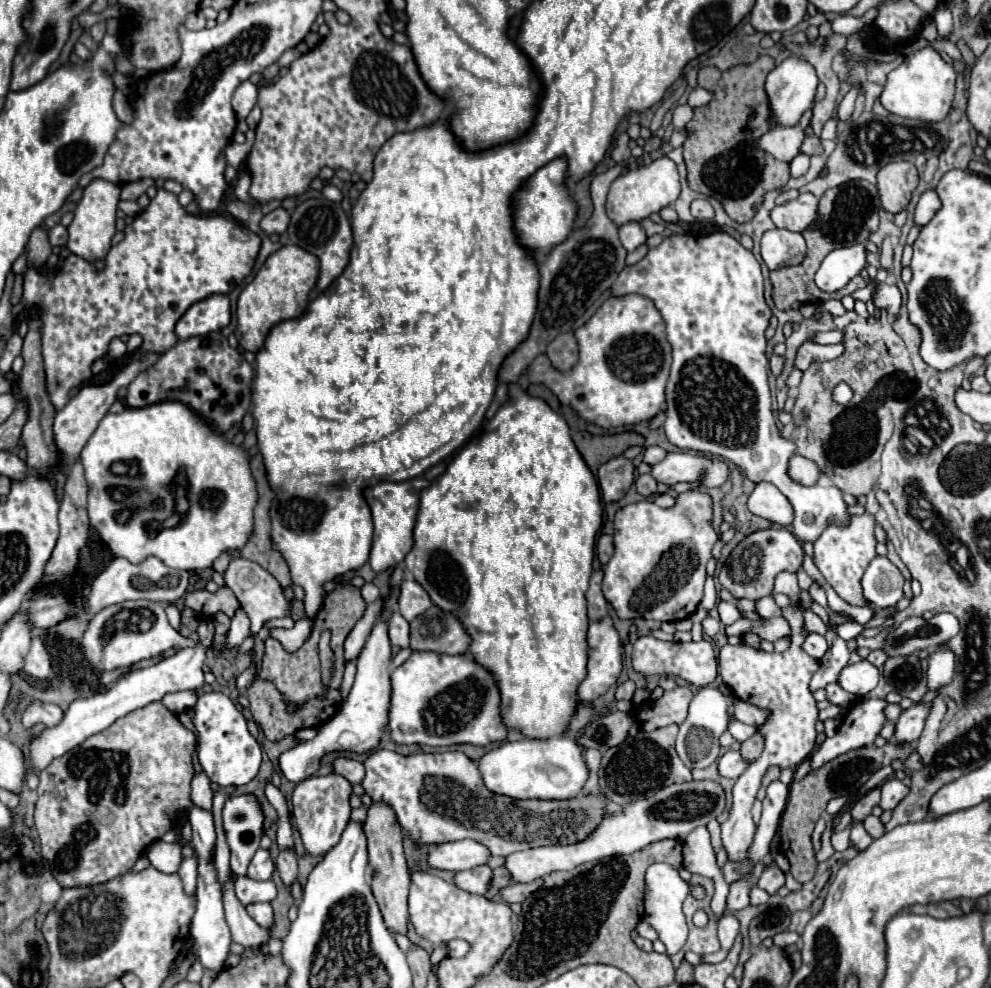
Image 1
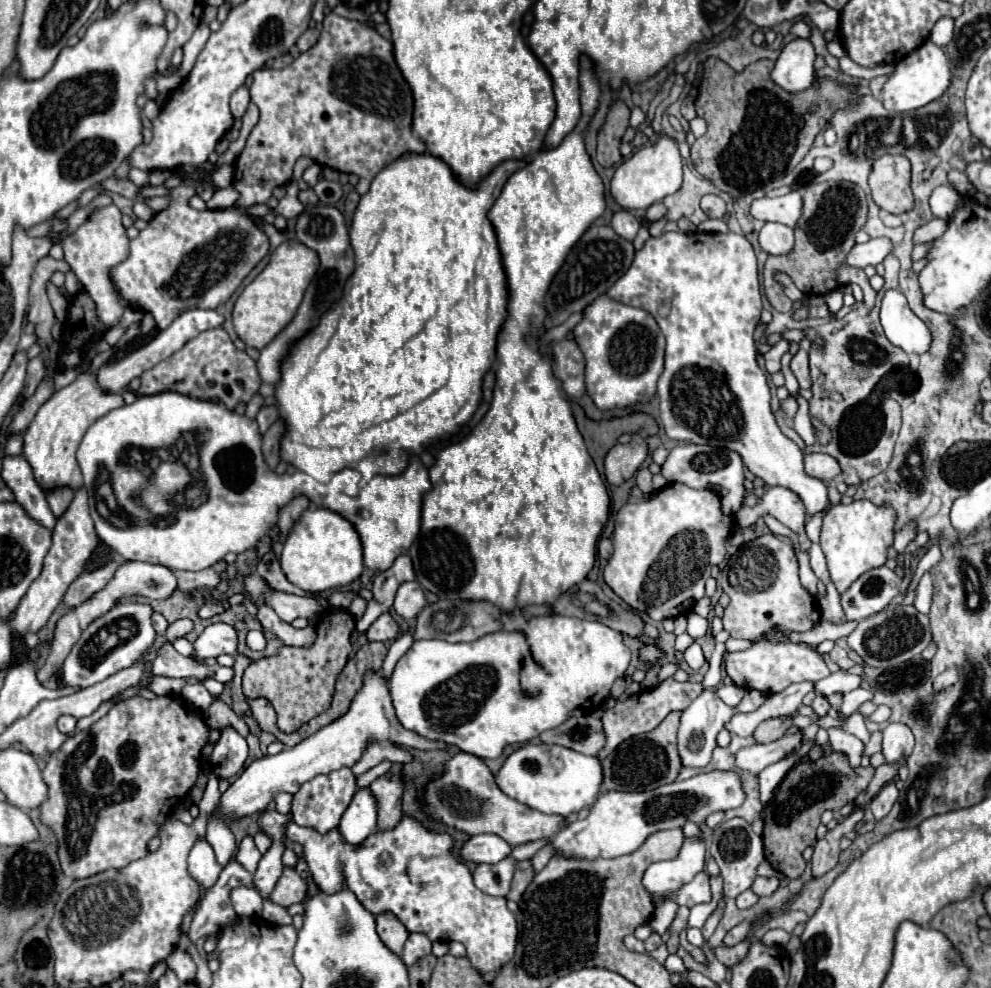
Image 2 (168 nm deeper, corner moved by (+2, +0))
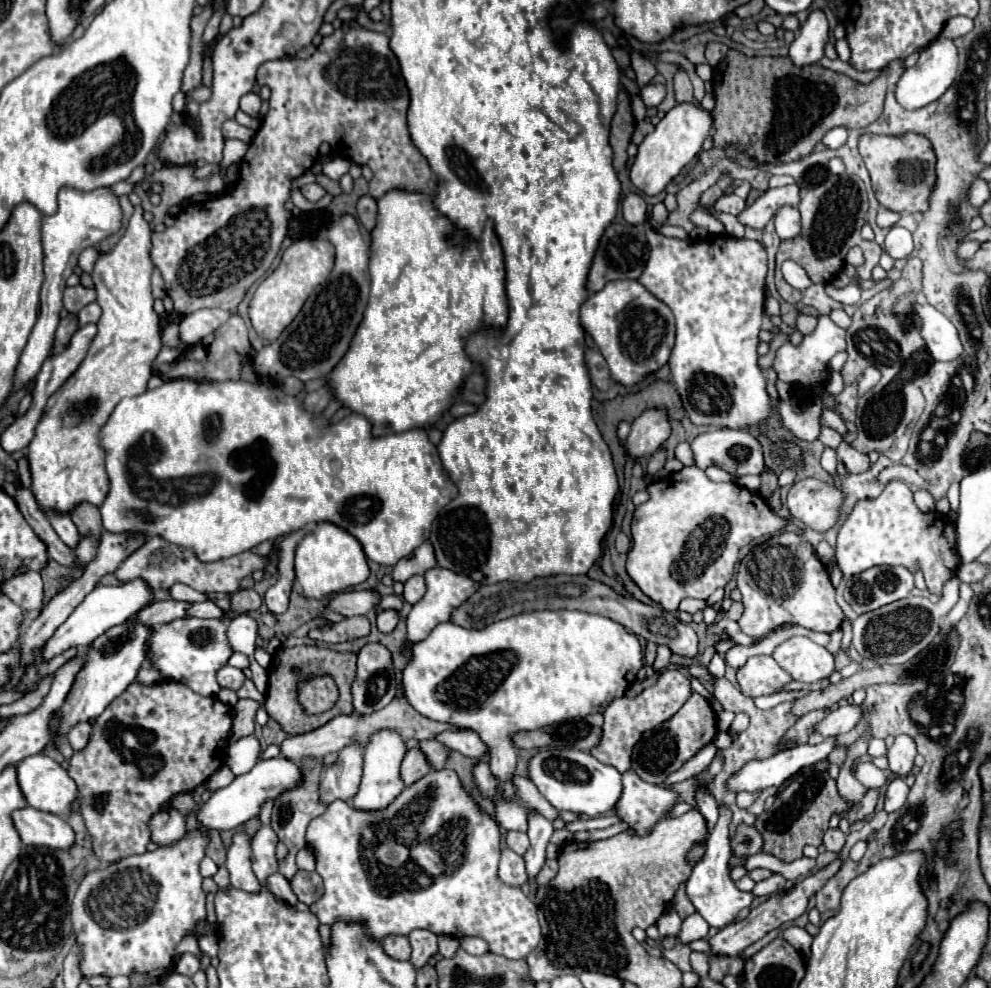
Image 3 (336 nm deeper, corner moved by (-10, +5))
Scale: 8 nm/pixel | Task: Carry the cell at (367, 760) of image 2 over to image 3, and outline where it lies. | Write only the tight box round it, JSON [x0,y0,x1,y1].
[419,739,447,771]

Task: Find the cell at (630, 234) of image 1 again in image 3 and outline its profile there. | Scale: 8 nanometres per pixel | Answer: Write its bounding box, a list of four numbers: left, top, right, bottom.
[621,193,647,225]

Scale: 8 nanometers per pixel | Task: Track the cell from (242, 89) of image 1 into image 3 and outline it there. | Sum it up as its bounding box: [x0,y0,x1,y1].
[241,93,261,115]

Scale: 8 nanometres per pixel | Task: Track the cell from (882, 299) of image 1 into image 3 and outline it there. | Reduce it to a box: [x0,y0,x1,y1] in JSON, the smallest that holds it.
[913,303,963,361]

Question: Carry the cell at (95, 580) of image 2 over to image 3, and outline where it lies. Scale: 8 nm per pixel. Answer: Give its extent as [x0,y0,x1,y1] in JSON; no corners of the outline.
[113,537,265,595]

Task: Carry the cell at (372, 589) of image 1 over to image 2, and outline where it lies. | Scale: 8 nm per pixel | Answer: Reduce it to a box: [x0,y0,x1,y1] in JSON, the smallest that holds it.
[347,596,367,620]

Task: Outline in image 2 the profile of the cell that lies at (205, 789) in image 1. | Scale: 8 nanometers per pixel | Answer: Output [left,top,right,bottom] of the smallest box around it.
[207,816,237,866]

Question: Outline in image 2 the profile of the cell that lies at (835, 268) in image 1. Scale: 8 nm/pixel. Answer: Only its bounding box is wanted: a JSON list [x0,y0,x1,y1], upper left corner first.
[847,238,893,268]

